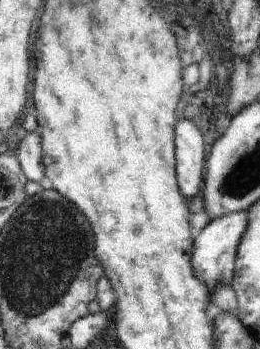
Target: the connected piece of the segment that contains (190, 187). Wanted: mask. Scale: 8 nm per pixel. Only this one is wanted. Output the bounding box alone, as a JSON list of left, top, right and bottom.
[175,119,207,198]

